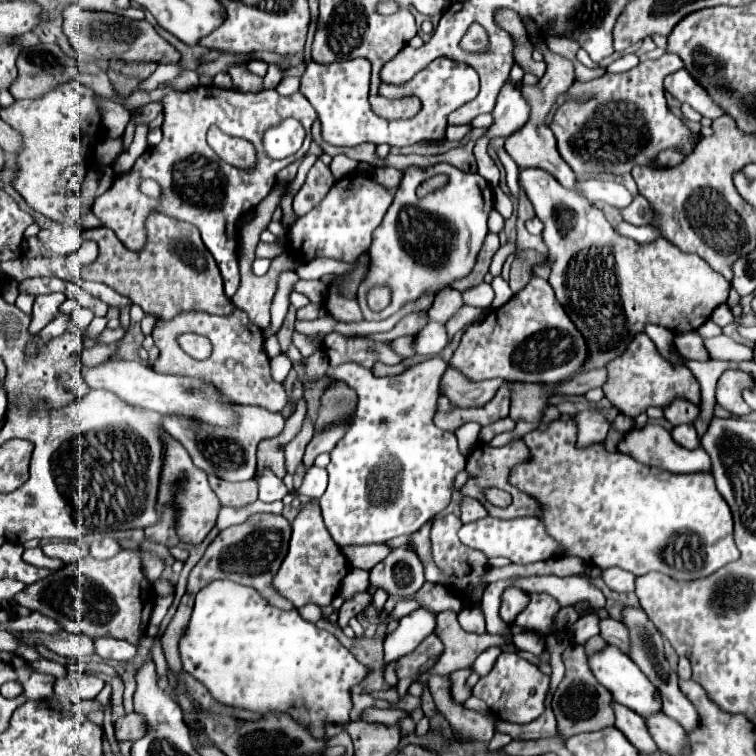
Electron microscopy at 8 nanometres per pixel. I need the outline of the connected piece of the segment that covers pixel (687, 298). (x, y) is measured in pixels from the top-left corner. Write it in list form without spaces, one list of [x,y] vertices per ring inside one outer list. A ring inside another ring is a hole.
[[[532,167],[520,169],[518,181],[526,197],[534,205],[536,217],[544,223],[542,239],[548,247],[550,269],[552,269],[548,281],[556,293],[556,299],[560,301],[560,305],[564,307],[576,329],[582,333],[588,347],[586,361],[576,375],[590,369],[606,367],[612,359],[620,357],[626,351],[626,345],[638,333],[644,333],[644,327],[648,323],[666,327],[676,335],[688,333],[698,329],[702,323],[706,323],[712,311],[728,301],[730,283],[718,271],[706,265],[706,261],[702,261],[698,255],[684,253],[662,237],[652,243],[636,243],[634,239],[618,235],[612,229],[612,225],[606,221],[602,211],[582,201],[578,193],[572,193],[566,187],[562,187],[544,169],[532,169]]]

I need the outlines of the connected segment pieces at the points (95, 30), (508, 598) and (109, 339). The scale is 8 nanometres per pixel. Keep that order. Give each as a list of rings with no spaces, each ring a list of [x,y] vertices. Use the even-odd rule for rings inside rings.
[[[68,5],[64,9],[62,29],[70,39],[74,51],[86,53],[90,57],[102,57],[102,59],[118,57],[124,61],[156,61],[156,63],[176,63],[180,59],[180,53],[168,41],[164,41],[148,21],[132,21],[112,13],[88,13]]]
[[[506,589],[502,593],[502,603],[500,603],[500,617],[506,623],[512,623],[514,617],[526,607],[526,593],[522,589]]]
[[[120,325],[118,329],[106,329],[102,335],[100,335],[100,341],[102,343],[114,343],[114,341],[120,341],[124,337],[126,329]]]

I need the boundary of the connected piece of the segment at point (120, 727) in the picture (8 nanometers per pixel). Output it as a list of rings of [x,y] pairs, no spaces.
[[[130,713],[130,715],[116,721],[116,739],[118,741],[124,741],[124,739],[136,741],[138,737],[142,737],[144,731],[146,729],[142,725],[142,717],[138,717],[136,713]]]

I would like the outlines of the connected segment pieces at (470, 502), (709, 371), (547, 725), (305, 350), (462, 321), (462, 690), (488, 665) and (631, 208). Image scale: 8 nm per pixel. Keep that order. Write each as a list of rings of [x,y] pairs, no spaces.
[[[464,497],[464,501],[462,501],[460,507],[462,507],[462,515],[460,515],[460,519],[462,519],[464,523],[476,521],[476,519],[482,519],[482,517],[488,515],[488,511],[484,509],[484,505],[482,505],[480,501],[472,499],[472,497]]]
[[[686,361],[686,367],[692,371],[692,375],[698,379],[700,383],[700,393],[702,393],[702,413],[700,413],[700,419],[698,419],[698,425],[694,425],[698,429],[698,435],[702,437],[706,433],[706,425],[712,417],[712,409],[716,405],[716,399],[714,399],[714,389],[716,389],[716,381],[718,377],[722,375],[724,369],[728,369],[730,365],[724,363],[724,361],[706,361],[706,363],[700,363],[700,361]]]
[[[546,709],[540,719],[528,723],[528,725],[514,725],[496,719],[494,723],[498,733],[508,733],[512,739],[546,739],[558,735],[558,725],[552,709]]]
[[[294,333],[292,335],[292,341],[294,341],[294,345],[300,349],[300,353],[302,353],[302,357],[310,357],[316,349],[318,349],[318,345],[314,345],[306,335],[302,335],[302,333]]]
[[[464,305],[464,307],[462,307],[462,309],[460,309],[460,311],[458,311],[454,317],[451,317],[445,324],[448,331],[448,342],[450,343],[452,341],[453,336],[457,331],[460,331],[463,327],[477,321],[482,311],[482,308]]]
[[[458,669],[454,673],[450,673],[450,695],[456,703],[464,703],[470,697],[470,689],[466,687],[466,679],[472,671],[470,669]]]
[[[494,647],[494,649],[486,649],[484,653],[480,653],[480,655],[476,657],[476,661],[474,661],[474,665],[472,665],[472,671],[478,673],[480,677],[488,675],[488,673],[492,671],[492,667],[494,667],[494,663],[496,663],[496,659],[498,659],[500,653],[502,653],[502,651],[500,651],[498,647]]]
[[[636,195],[628,207],[620,209],[620,215],[624,221],[628,221],[632,225],[648,225],[648,221],[646,221],[646,199],[642,195]]]

